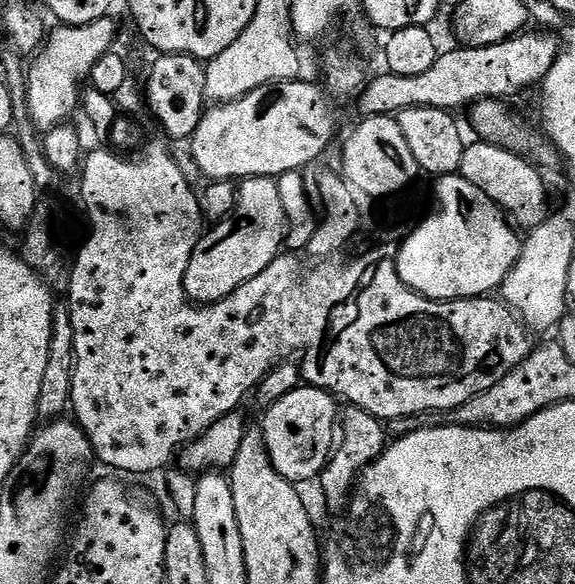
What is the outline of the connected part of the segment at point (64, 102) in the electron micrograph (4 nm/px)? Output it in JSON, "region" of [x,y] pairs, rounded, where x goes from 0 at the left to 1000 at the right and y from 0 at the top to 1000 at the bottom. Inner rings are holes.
{"region":[[[195,27],[174,29],[165,39],[150,43],[106,43],[83,58],[75,82],[56,99],[47,118],[43,173],[54,190],[54,204],[66,223],[83,224],[111,214],[127,192],[136,192],[143,164],[141,137],[198,82],[203,70],[203,43]]]}

